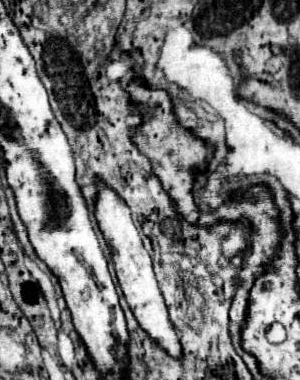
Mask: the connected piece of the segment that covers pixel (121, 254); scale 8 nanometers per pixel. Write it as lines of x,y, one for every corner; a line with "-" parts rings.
97,181
97,203
95,203
95,219
99,223
99,229
111,249
111,259
115,265
115,273
121,285
121,291
135,315
135,319
139,321
139,325
151,335
151,339
155,339
171,357
179,359
181,357
181,345
179,345
179,335
169,319
163,295
157,287
157,279
153,273
153,265
151,265
151,257
145,251
143,243
141,243
141,235
137,231
137,227
133,225
131,219
131,211
129,207
123,203
123,199
107,185

